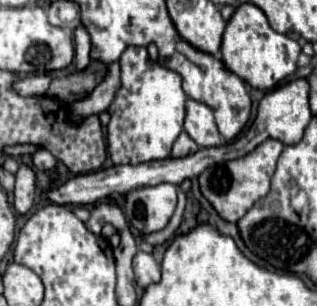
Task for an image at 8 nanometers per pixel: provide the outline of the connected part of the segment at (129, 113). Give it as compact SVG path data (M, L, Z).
M129 47L119 61L121 89L109 107L111 121L107 125L109 157L115 165L139 165L165 159L171 153L173 141L183 131L187 95L181 89L181 75L149 61L145 47Z

